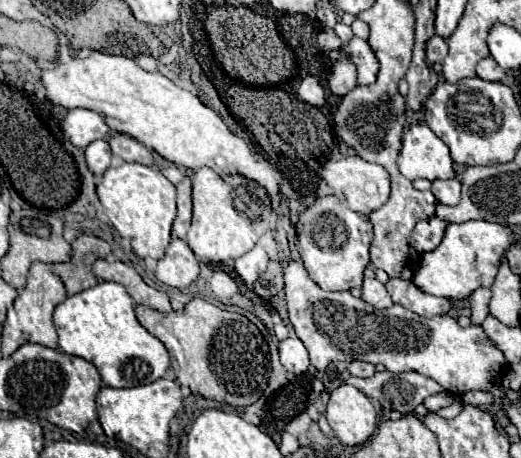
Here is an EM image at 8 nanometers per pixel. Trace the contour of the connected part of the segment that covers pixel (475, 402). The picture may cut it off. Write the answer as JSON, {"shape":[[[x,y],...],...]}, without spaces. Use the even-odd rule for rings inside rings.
{"shape":[[[470,392],[468,400],[464,400],[464,404],[472,404],[472,406],[486,406],[486,404],[494,404],[492,394],[484,394],[484,392]]]}

